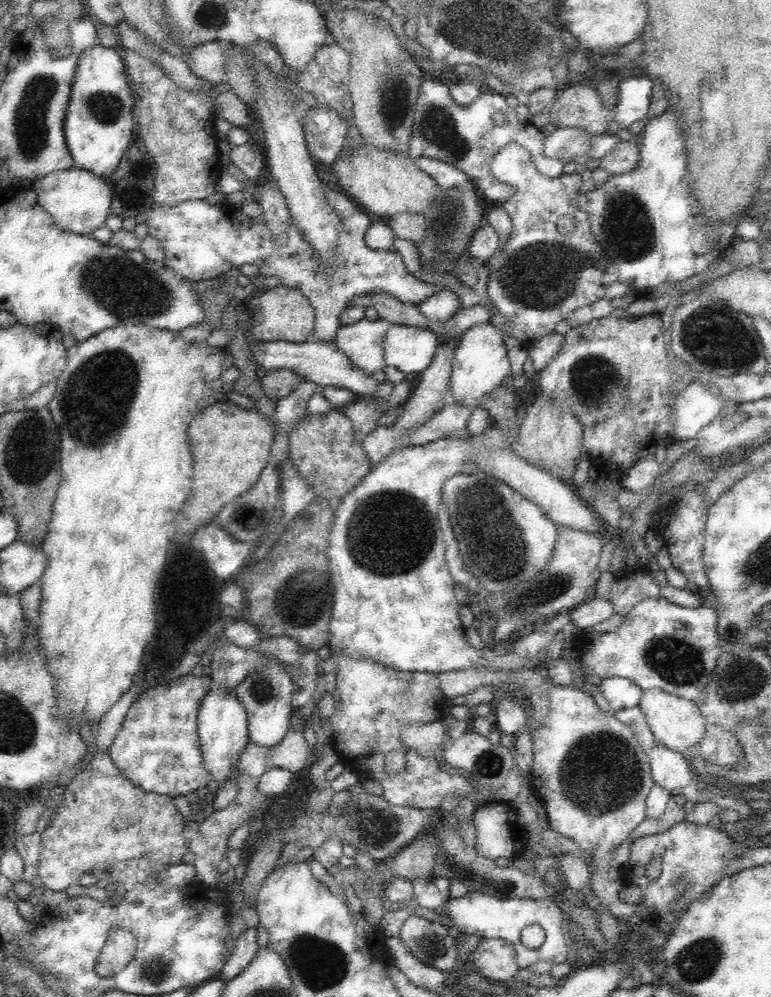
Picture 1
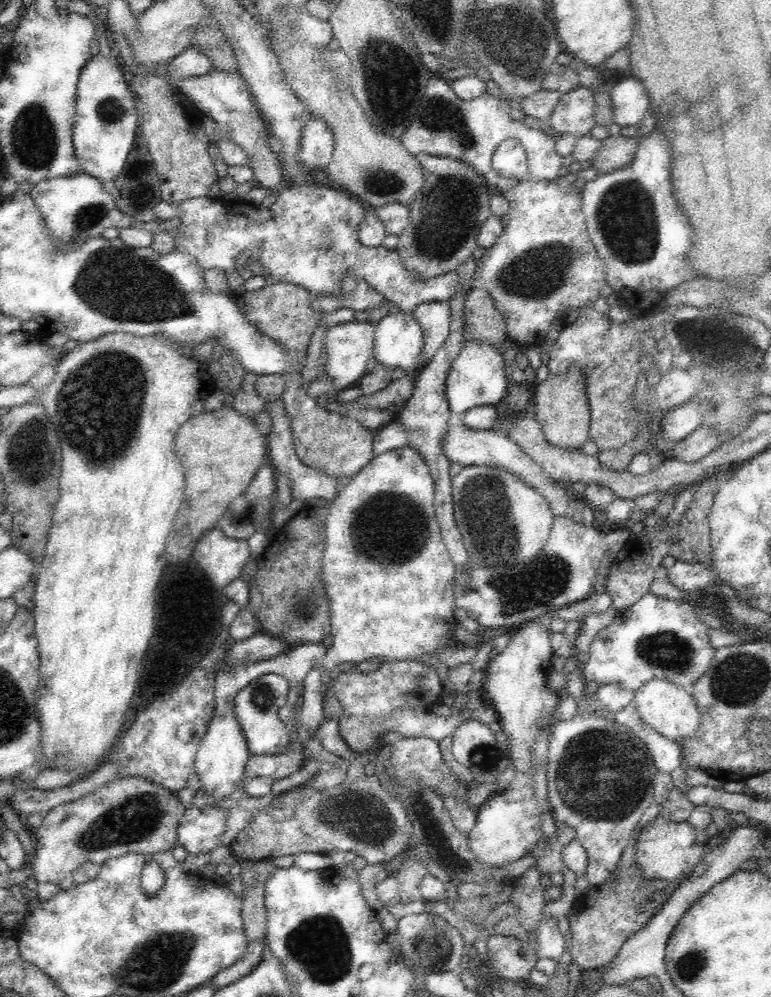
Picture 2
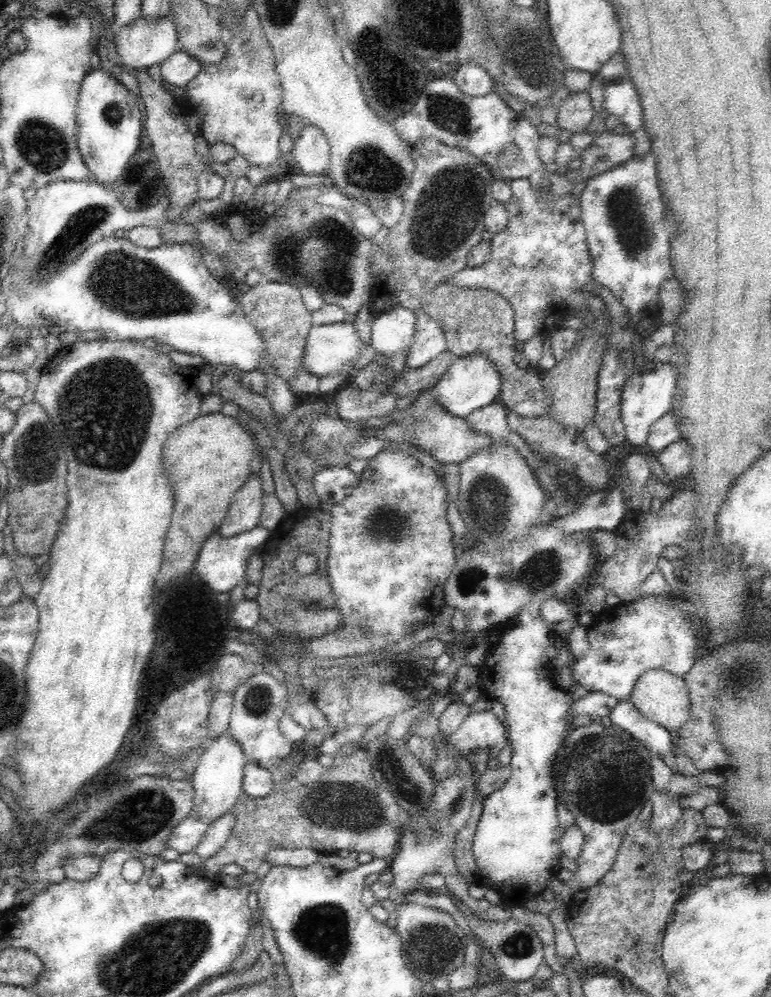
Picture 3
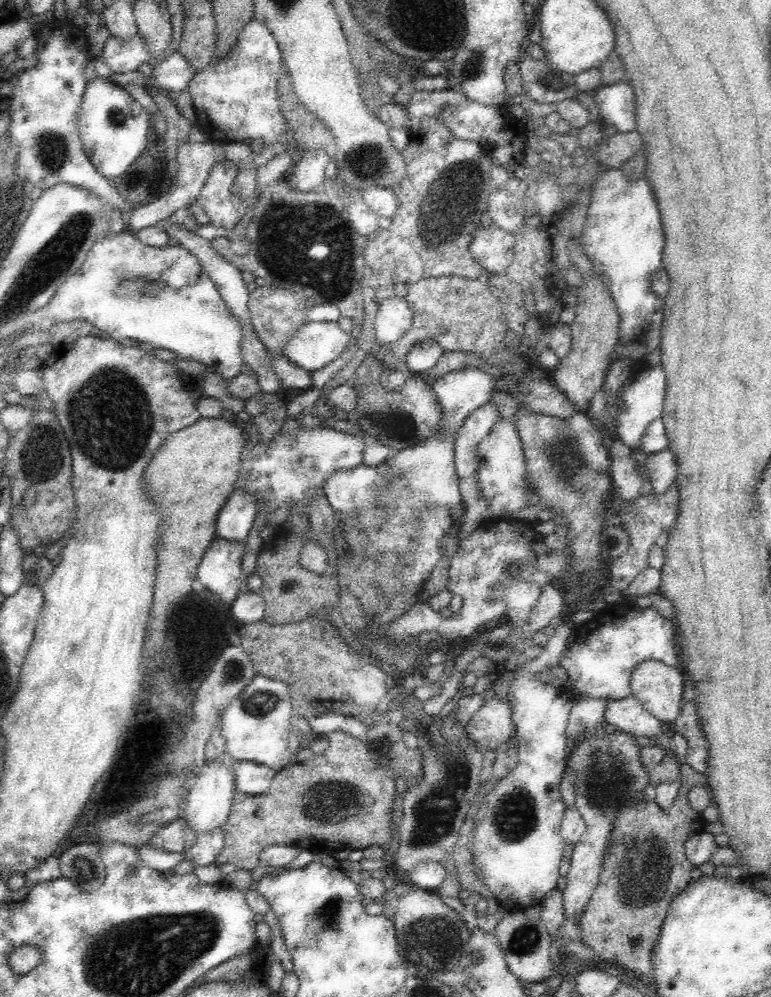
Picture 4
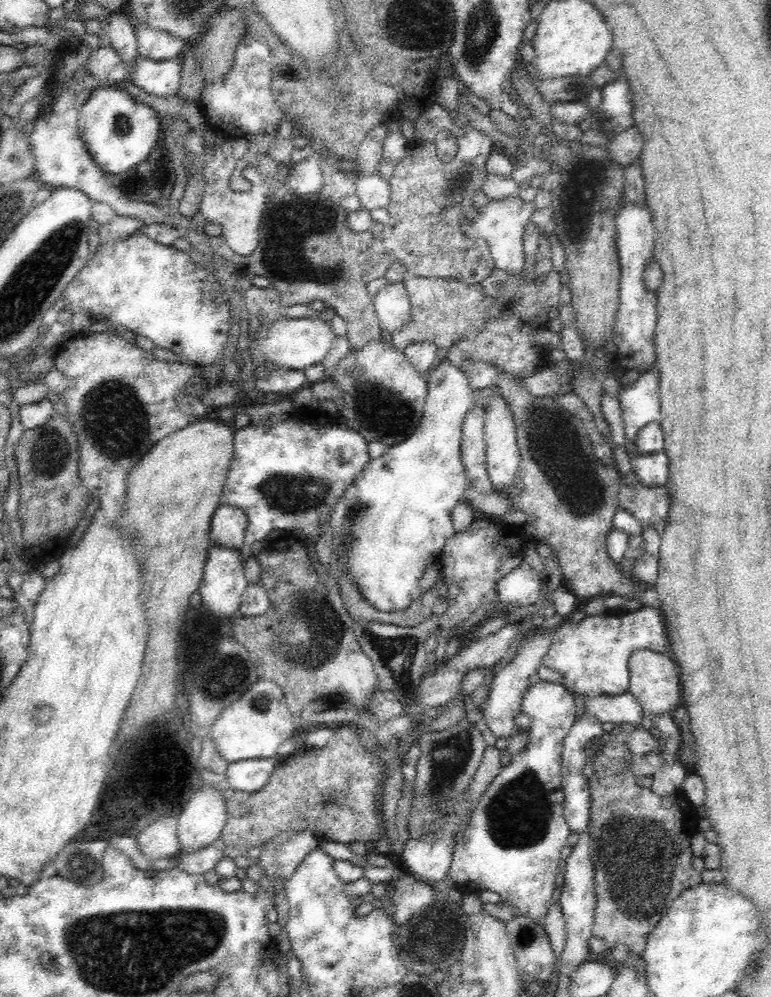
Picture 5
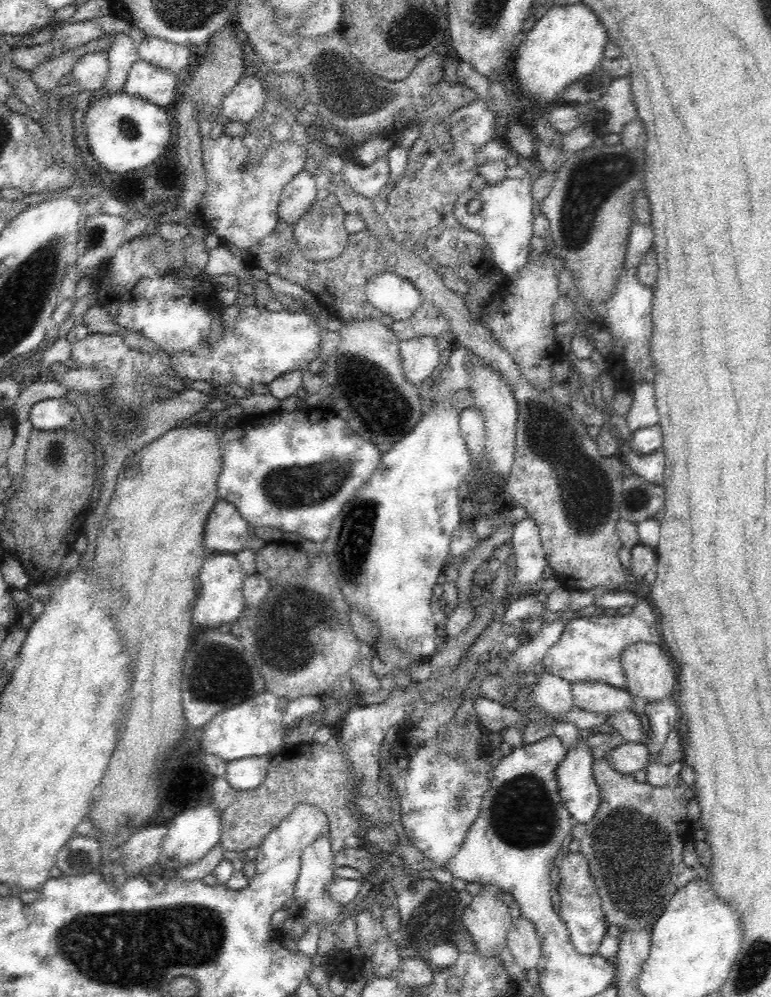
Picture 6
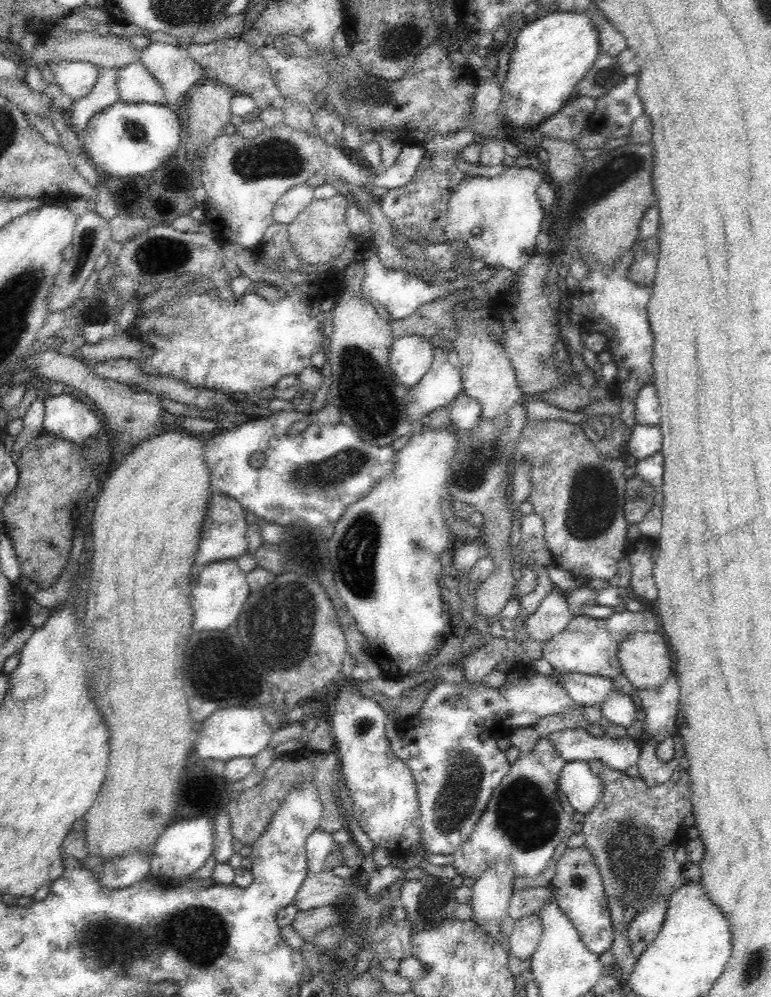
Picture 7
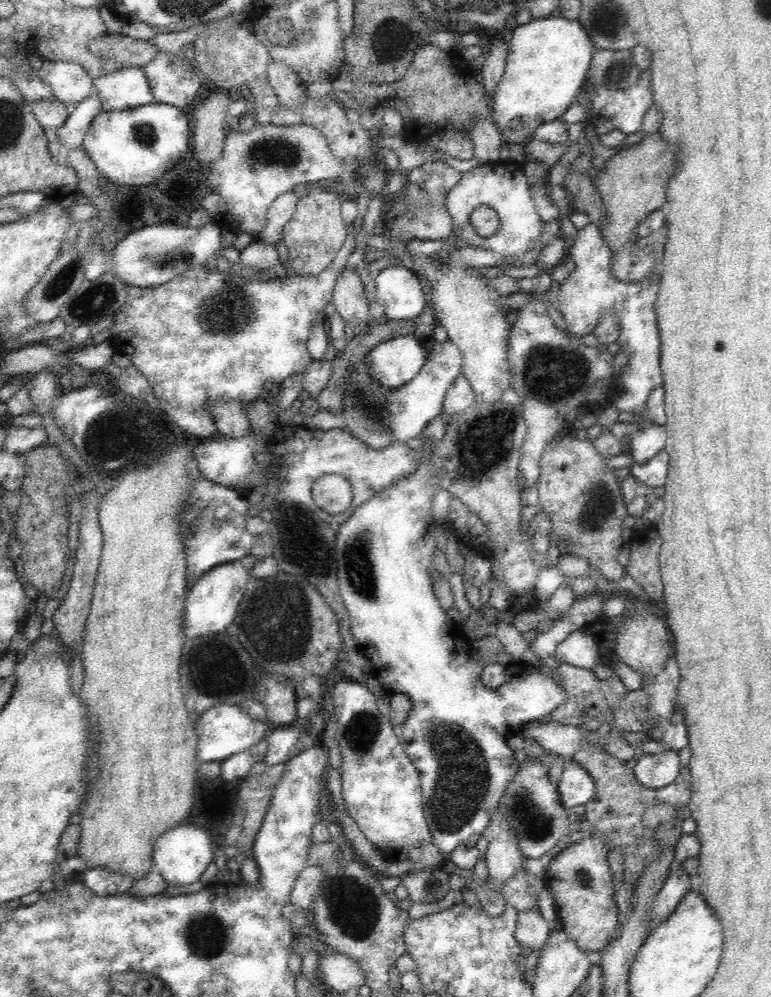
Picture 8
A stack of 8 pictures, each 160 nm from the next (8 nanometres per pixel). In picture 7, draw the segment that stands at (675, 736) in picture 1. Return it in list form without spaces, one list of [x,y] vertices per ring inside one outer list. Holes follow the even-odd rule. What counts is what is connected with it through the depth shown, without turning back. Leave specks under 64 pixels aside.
[[[661,629],[627,634],[619,644],[617,658],[622,673],[636,689],[660,686],[674,666]]]

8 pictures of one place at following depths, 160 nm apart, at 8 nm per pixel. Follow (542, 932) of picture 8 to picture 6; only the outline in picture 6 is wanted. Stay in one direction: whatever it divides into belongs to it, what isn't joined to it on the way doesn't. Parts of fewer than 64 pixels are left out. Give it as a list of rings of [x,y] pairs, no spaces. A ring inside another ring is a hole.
[[[520,916],[512,922],[506,940],[515,962],[524,970],[534,970],[540,960],[540,937],[534,924]]]

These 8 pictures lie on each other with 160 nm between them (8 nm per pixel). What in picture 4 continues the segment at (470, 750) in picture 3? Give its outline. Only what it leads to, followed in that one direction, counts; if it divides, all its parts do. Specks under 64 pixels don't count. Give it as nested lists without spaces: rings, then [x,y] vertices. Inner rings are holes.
[[[494,694],[487,702],[482,705],[482,708],[474,714],[470,719],[470,722],[464,726],[464,730],[467,732],[467,736],[471,738],[476,745],[480,746],[483,750],[492,749],[495,750],[500,744],[507,743],[510,736],[512,736],[516,730],[512,718],[512,705],[506,698],[496,698]]]

